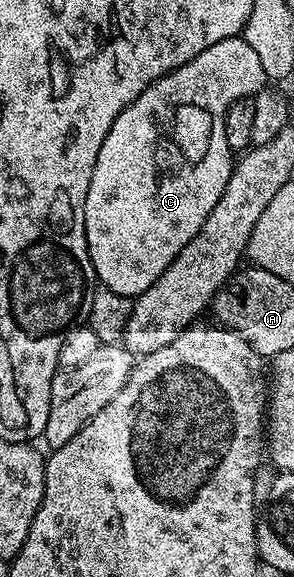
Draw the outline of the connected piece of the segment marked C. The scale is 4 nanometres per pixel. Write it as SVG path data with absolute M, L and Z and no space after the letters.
M241 37L217 41L217 45L209 45L205 53L197 53L193 61L181 65L168 75L162 75L156 83L150 85L138 95L131 104L113 121L113 129L105 137L101 145L101 153L97 153L97 165L93 165L93 177L89 181L89 193L85 193L85 241L89 249L91 264L95 270L95 278L106 290L136 297L145 293L154 282L157 281L165 269L174 258L181 253L181 249L188 245L193 237L205 224L205 219L209 213L213 213L213 205L221 201L221 193L225 193L225 185L229 185L231 168L233 166L233 152L229 141L225 141L225 117L227 111L235 103L250 100L258 91L264 90L268 86L269 80L265 69L261 69L261 61L257 53L253 53L253 48Z

